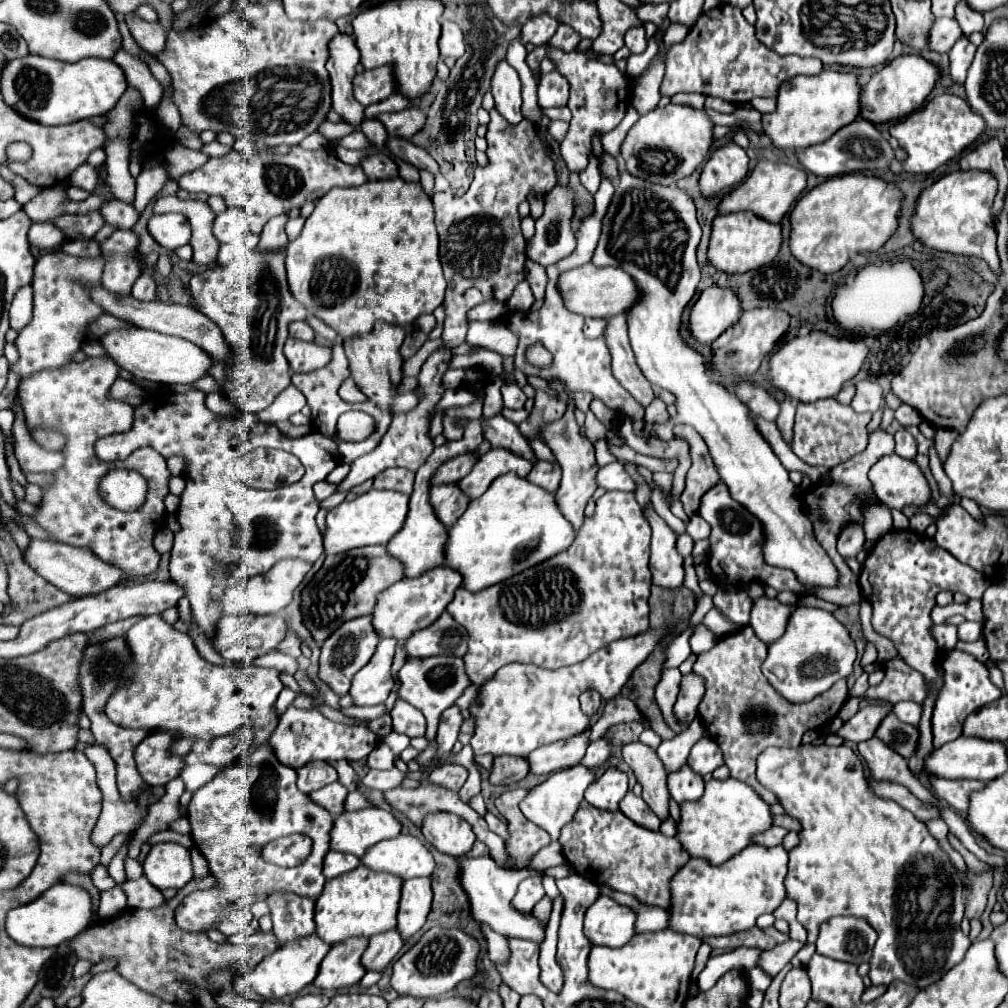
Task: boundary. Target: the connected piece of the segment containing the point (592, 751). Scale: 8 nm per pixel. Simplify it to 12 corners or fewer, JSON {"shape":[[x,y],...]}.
{"shape":[[600,738],[588,746],[580,764],[594,768],[610,758],[610,744]]}

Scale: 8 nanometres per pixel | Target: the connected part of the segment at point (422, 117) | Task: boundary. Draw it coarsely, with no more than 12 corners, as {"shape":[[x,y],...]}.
{"shape":[[420,108],[380,114],[388,136],[412,138],[426,122]]}

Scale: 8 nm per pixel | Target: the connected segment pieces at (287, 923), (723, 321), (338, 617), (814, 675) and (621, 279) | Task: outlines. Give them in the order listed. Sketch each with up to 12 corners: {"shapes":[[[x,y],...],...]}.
{"shapes":[[[274,894],[272,922],[286,944],[316,932],[314,902]],[[706,288],[690,312],[698,342],[714,342],[740,318],[730,288]],[[386,546],[326,556],[302,588],[316,642],[404,578]],[[796,606],[762,674],[808,702],[852,674],[856,646],[822,608]],[[590,262],[560,276],[568,310],[590,318],[628,312],[640,288],[620,268]]]}

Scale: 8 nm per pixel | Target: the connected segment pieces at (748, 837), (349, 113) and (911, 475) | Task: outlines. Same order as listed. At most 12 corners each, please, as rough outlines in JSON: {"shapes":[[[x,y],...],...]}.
{"shapes":[[[710,780],[684,802],[678,840],[722,864],[772,826],[746,782]],[[338,34],[326,62],[332,110],[360,128],[364,106],[352,98],[360,62],[354,38]],[[882,456],[870,468],[888,508],[924,504],[930,486],[916,462]]]}

